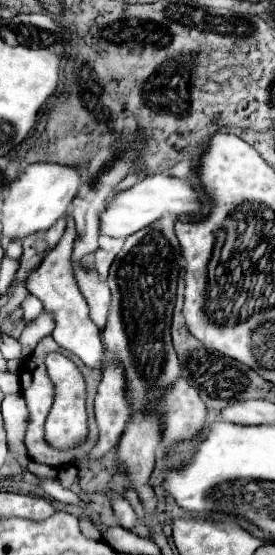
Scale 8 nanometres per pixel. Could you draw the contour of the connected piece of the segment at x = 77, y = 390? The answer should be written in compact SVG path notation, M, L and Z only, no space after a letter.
M50 353L46 357L46 368L55 388L54 403L46 417L46 443L54 449L74 449L85 441L88 435L87 412L86 412L86 383L80 373L80 369L64 355Z

